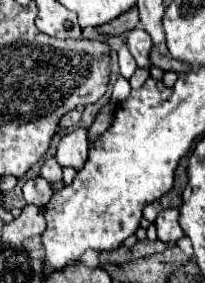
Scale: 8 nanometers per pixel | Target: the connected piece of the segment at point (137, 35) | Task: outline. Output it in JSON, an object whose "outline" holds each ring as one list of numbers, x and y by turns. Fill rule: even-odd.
{"outline":[[140,27,130,29,128,37,126,37,126,45,128,45,128,49,130,49,130,53,132,53,132,57,134,57,138,67,142,67,142,69,150,69,152,67,152,63,150,63,152,39,144,29,140,29]]}

